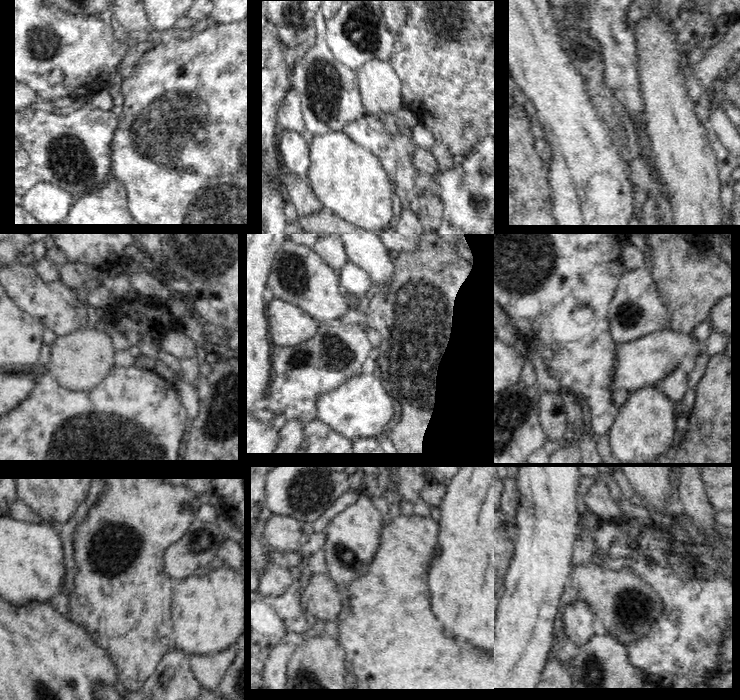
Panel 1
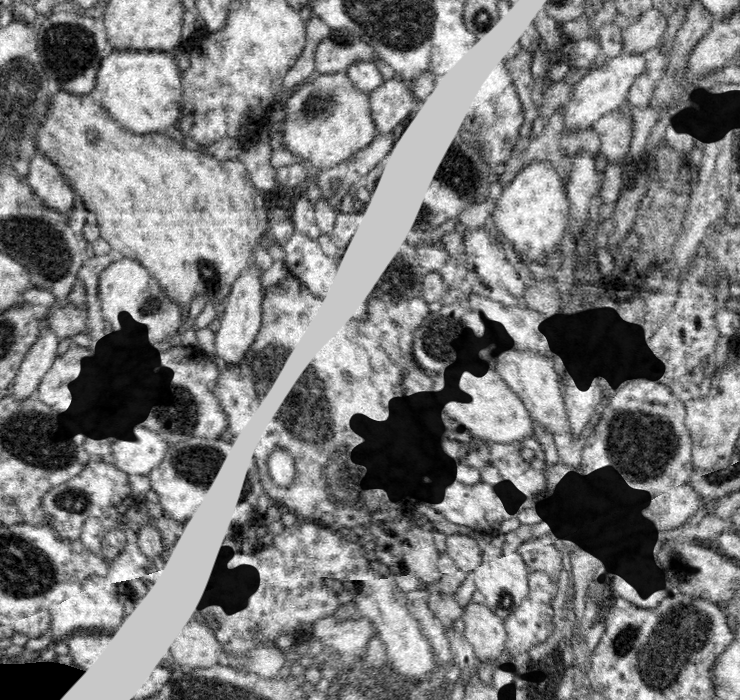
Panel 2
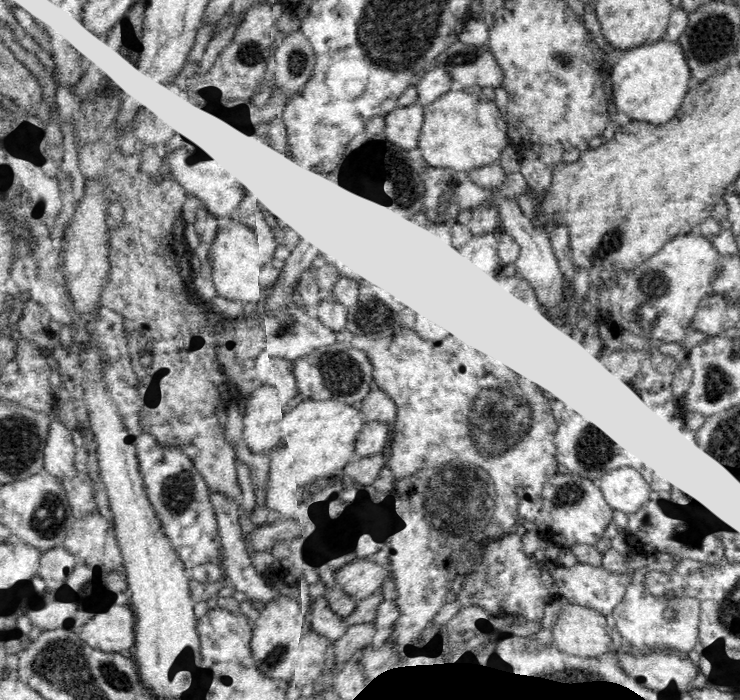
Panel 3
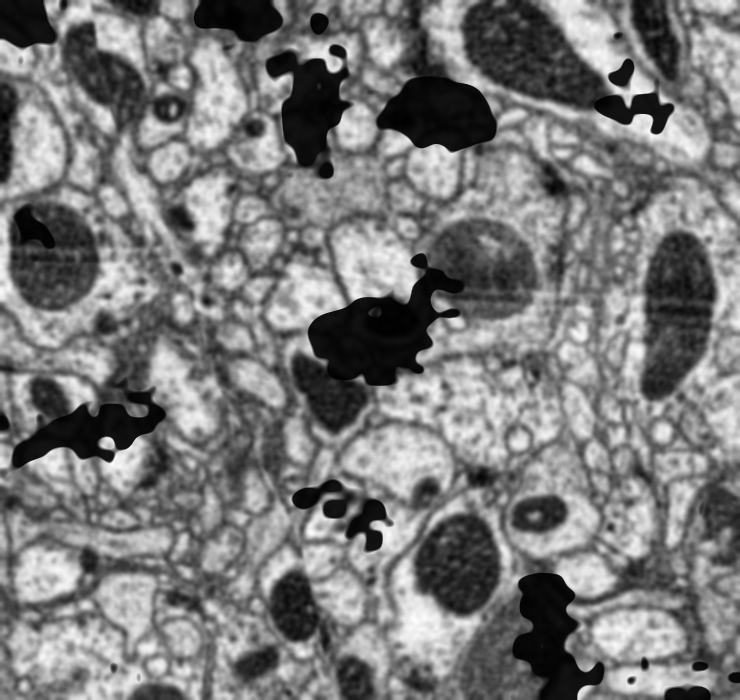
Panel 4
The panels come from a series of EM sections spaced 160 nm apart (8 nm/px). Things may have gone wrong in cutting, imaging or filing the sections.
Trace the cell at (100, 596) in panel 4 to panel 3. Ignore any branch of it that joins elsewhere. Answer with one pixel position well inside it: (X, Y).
(582, 631)

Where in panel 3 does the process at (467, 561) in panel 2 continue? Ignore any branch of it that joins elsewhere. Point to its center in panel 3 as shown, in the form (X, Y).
(363, 578)

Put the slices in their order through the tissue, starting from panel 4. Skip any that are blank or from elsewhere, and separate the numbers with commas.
4, 1, 3, 2

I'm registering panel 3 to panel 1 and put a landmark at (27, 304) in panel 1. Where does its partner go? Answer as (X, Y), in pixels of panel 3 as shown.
(632, 582)

